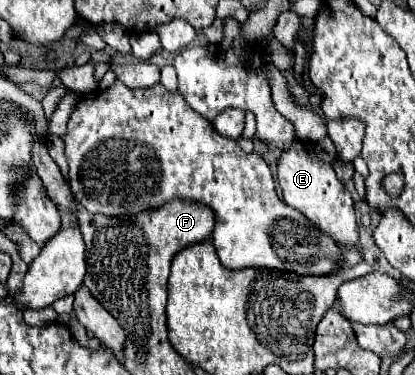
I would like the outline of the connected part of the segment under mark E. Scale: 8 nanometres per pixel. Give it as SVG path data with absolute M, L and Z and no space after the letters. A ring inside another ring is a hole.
M295 141L287 151L281 153L277 159L277 181L283 191L283 201L299 209L307 219L311 219L323 233L331 235L343 249L359 247L359 235L357 235L357 219L353 211L353 199L351 193L345 189L345 185L337 179L333 167L325 163L311 145L305 145L301 141Z

